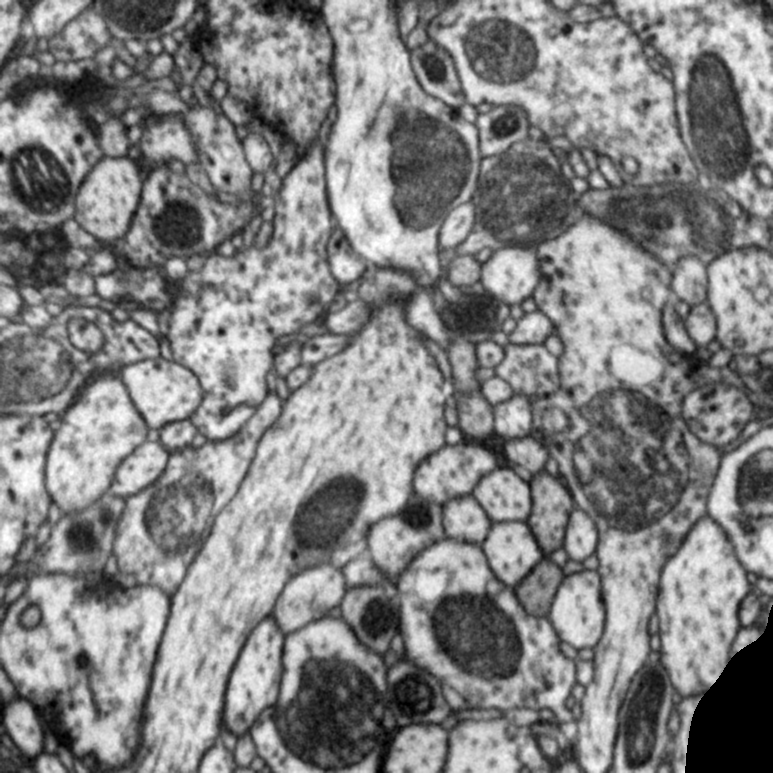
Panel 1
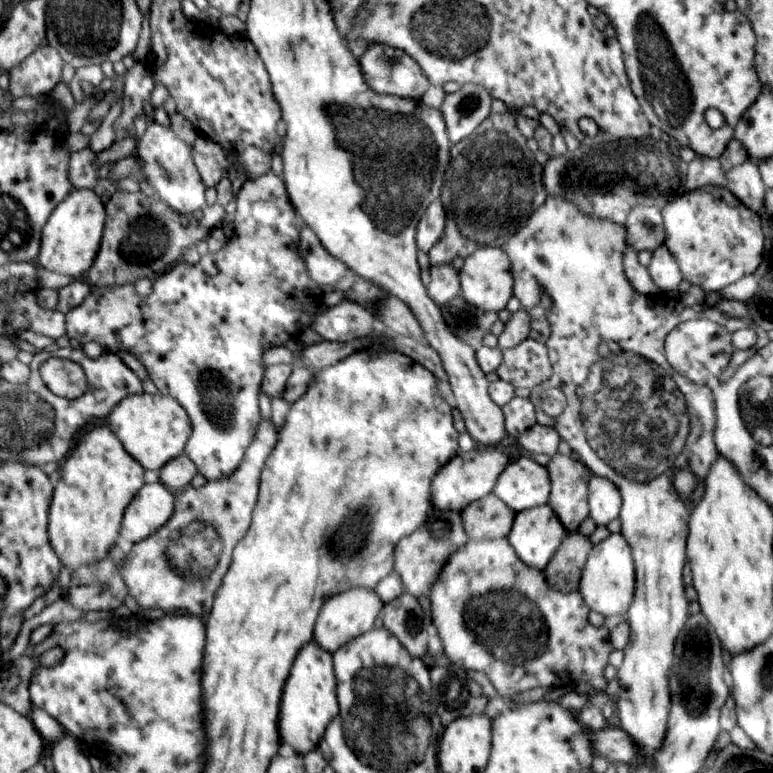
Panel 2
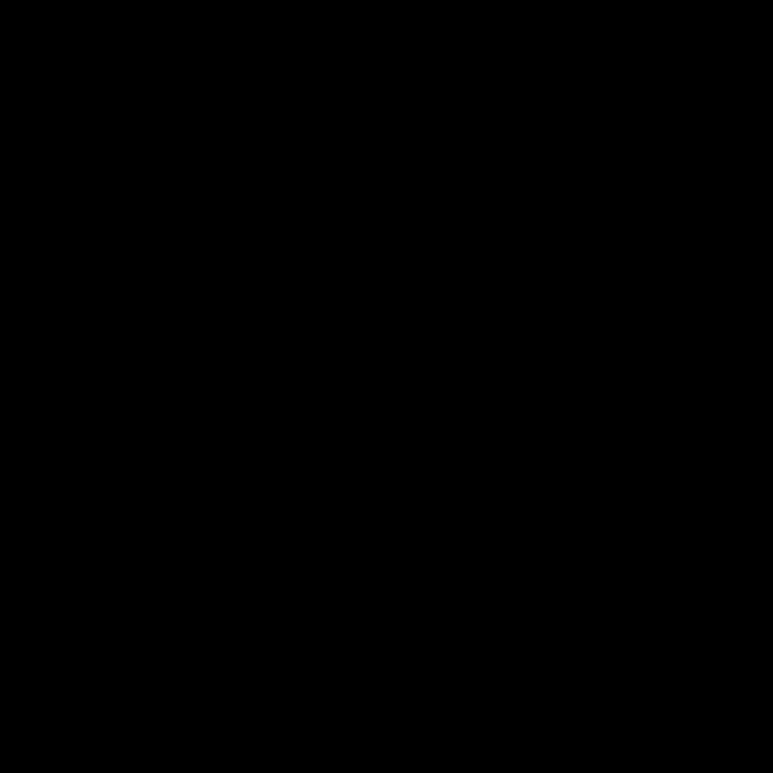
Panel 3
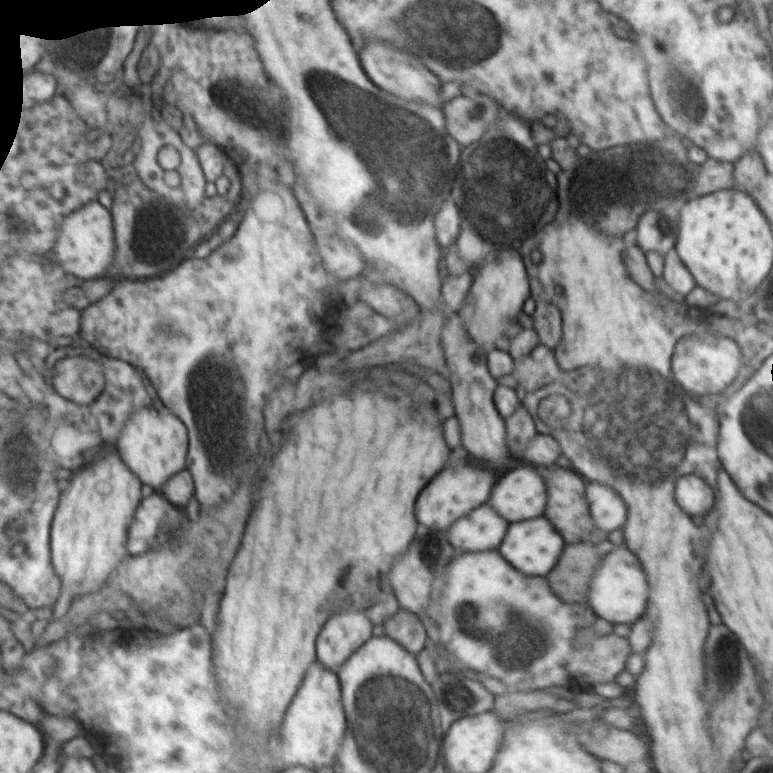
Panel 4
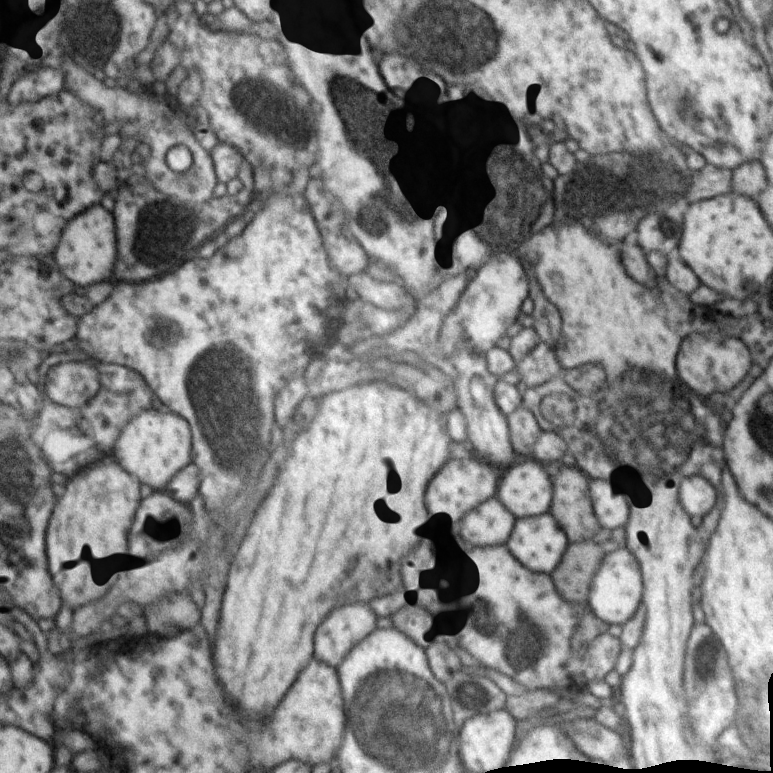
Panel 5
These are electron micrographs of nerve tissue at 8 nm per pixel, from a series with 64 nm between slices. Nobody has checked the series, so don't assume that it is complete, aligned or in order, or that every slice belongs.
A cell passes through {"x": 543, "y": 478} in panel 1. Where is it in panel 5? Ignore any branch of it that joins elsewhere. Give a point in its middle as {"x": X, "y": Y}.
{"x": 573, "y": 508}

